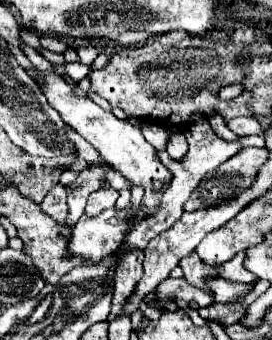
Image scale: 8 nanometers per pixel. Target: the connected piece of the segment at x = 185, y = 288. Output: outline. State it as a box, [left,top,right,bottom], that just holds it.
[157,278,215,308]

